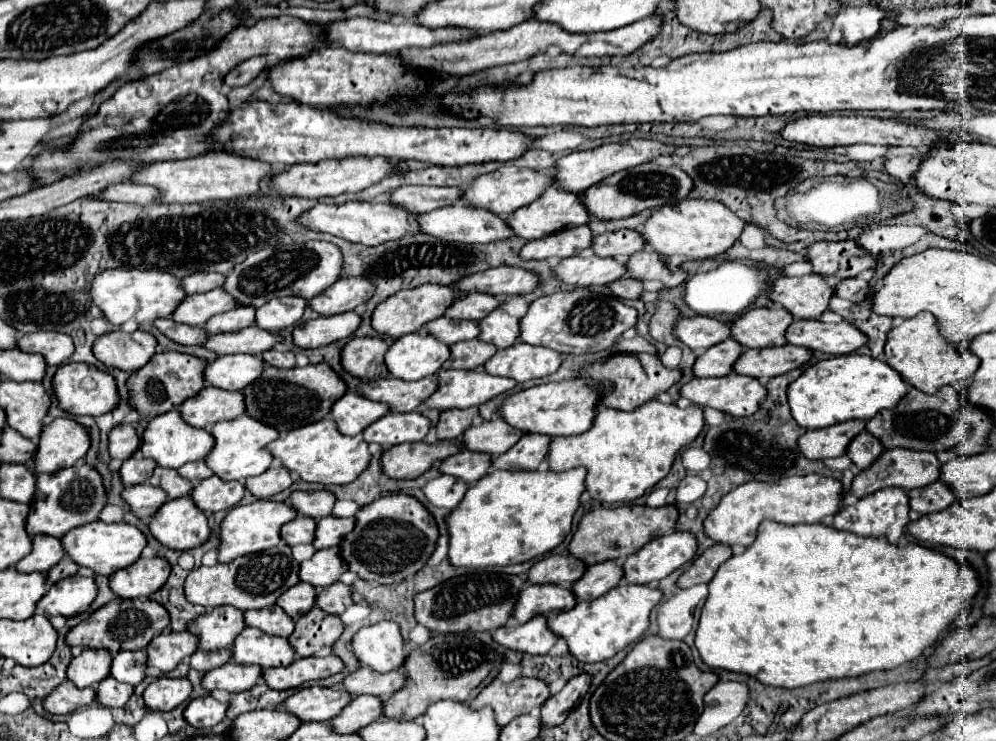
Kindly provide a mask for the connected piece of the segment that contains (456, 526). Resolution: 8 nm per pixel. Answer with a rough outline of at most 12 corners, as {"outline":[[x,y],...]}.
{"outline":[[584,467],[492,469],[446,517],[456,567],[524,563],[572,529]]}

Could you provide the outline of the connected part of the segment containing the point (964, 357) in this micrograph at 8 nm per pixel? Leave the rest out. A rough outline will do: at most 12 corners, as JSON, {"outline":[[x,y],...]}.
{"outline":[[930,313],[888,335],[886,363],[934,395],[972,377],[976,355],[940,335]]}

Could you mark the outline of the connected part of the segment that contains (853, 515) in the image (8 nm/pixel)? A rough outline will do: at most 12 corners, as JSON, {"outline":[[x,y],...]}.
{"outline":[[898,487],[834,515],[834,527],[898,543],[910,507]]}

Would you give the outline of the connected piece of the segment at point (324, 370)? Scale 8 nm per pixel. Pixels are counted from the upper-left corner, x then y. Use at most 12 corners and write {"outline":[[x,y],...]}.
{"outline":[[328,363],[266,367],[246,413],[280,433],[324,419],[348,385]]}

